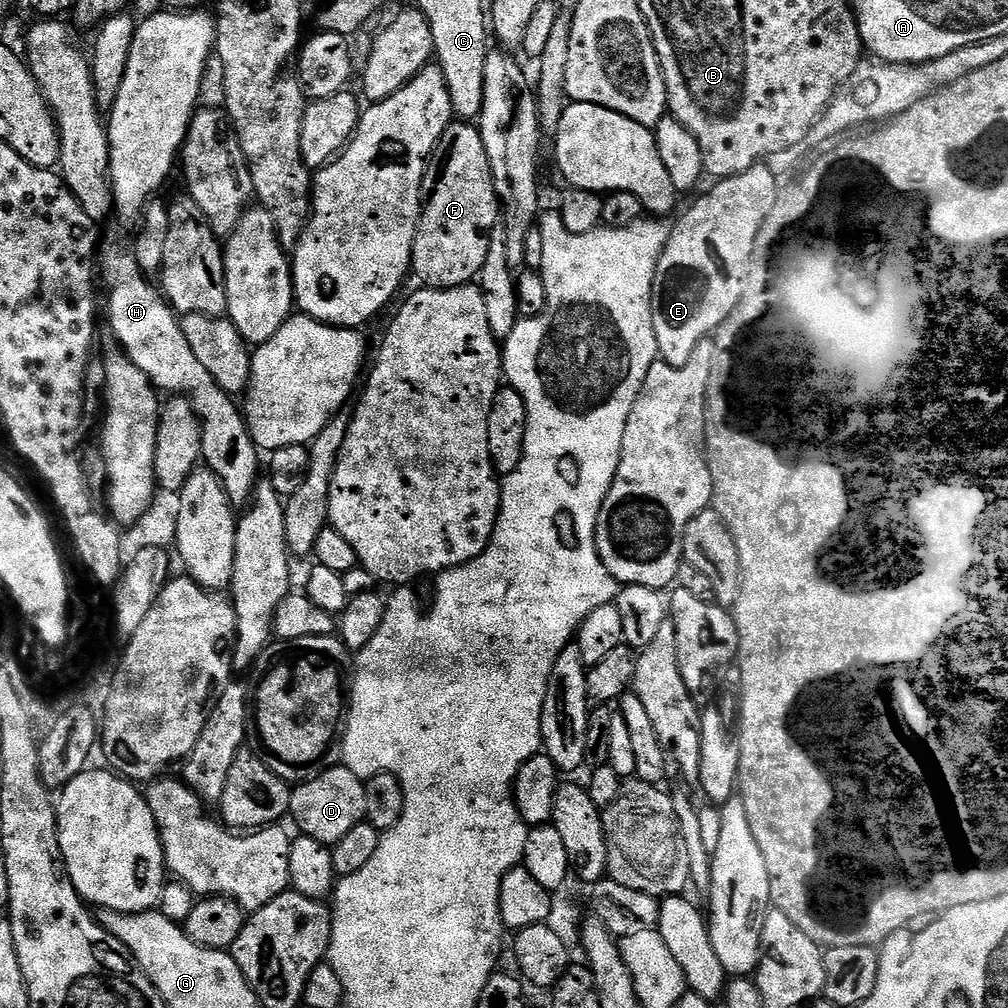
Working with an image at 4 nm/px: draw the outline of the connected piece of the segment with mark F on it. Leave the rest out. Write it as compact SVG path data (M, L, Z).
M453 122L448 125L428 160L423 195L420 226L416 229L412 247L411 271L421 280L421 285L430 288L457 288L473 283L480 275L482 262L486 262L490 239L488 231L495 224L497 227L502 220L500 199L496 197L494 178L490 170L490 158L486 158L486 146L482 146L480 130L475 123Z

